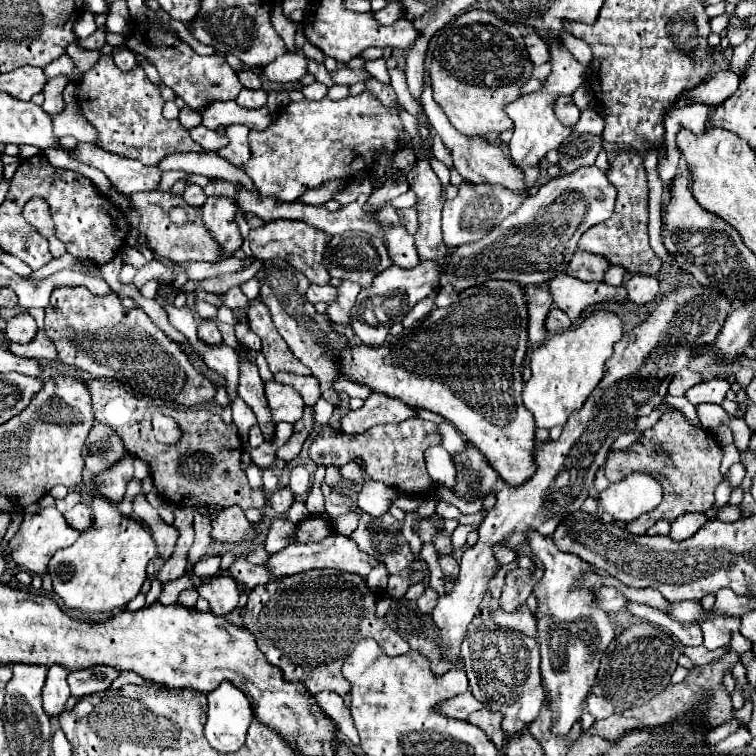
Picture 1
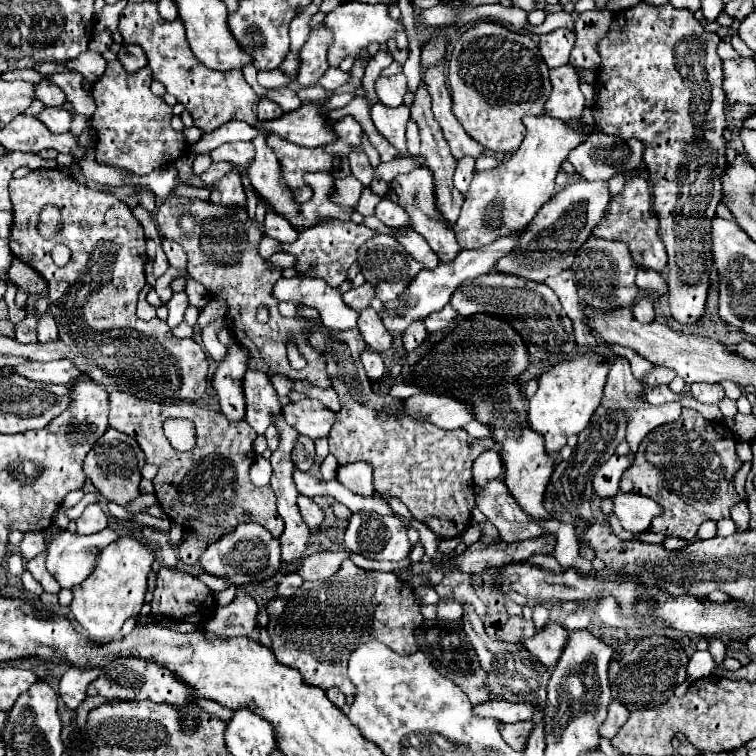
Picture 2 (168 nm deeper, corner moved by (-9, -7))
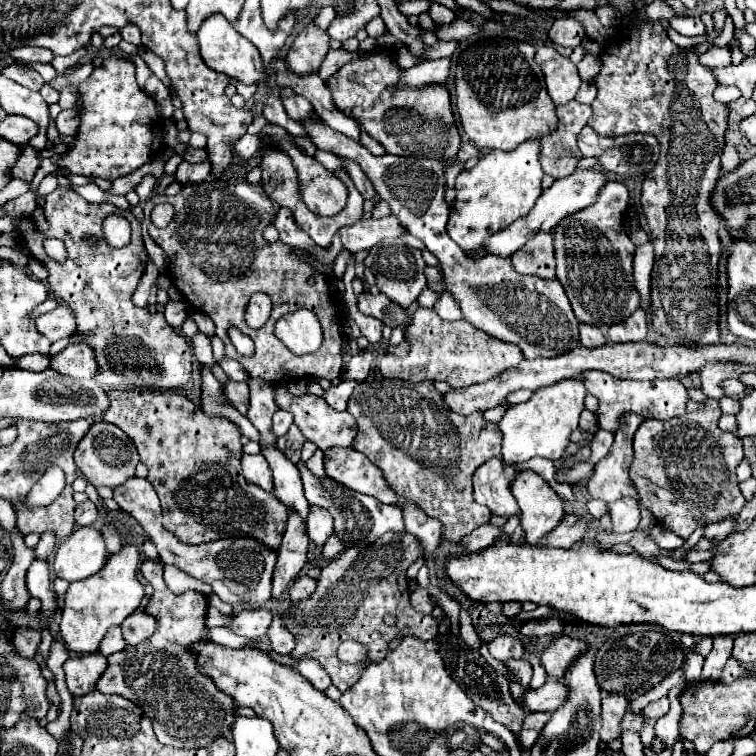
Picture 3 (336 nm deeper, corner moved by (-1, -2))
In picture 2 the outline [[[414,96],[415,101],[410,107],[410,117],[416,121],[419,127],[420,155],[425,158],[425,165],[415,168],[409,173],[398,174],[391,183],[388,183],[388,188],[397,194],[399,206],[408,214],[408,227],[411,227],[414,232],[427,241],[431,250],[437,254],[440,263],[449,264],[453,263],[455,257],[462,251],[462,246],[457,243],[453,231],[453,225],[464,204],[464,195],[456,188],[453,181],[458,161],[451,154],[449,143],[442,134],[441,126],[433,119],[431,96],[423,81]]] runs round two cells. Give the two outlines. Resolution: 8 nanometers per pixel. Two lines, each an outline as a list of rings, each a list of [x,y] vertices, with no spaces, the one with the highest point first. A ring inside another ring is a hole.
[[[423,81],[418,86],[417,93],[414,96],[415,101],[410,107],[410,117],[416,121],[419,127],[421,141],[420,155],[425,158],[424,166],[426,166],[426,169],[429,169],[430,173],[434,174],[434,197],[438,213],[445,218],[445,221],[449,221],[450,224],[454,225],[464,204],[464,195],[456,188],[453,181],[458,161],[451,154],[449,143],[446,141],[445,135],[442,134],[441,126],[433,119],[431,96],[429,96],[429,92]]]
[[[421,165],[409,173],[395,176],[393,181],[388,183],[388,188],[397,194],[399,206],[408,214],[408,227],[427,241],[431,250],[437,254],[440,263],[453,263],[455,257],[462,251],[462,246],[457,243],[453,225],[438,213],[434,197],[434,174],[430,173],[426,166]]]

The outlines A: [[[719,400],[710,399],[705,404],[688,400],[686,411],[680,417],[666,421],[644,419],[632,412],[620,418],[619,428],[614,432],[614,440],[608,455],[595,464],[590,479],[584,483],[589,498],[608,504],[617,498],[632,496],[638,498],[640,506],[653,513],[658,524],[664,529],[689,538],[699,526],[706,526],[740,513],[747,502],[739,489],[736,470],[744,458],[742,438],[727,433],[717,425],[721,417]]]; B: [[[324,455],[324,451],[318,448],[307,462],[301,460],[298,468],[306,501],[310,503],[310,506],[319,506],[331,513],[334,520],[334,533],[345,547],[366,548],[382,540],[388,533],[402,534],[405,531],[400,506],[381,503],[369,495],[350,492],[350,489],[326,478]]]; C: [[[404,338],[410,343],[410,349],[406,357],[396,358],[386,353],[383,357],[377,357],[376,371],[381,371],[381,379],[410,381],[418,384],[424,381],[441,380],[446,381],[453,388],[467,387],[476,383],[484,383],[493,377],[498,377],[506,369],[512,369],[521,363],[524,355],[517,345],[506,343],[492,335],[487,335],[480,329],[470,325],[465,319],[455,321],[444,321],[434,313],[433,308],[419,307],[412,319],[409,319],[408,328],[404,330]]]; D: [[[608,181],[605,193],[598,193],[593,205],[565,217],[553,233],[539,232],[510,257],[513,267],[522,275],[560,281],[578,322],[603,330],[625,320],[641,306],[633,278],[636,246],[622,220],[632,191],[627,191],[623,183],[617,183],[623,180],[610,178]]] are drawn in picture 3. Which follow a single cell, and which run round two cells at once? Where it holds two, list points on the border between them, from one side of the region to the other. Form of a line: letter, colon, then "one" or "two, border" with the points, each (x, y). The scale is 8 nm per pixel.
A: two, border (644, 419), (634, 432), (632, 440), (633, 455), (628, 467), (628, 478), (638, 497)
B: two, border (305, 462), (304, 465), (310, 472), (319, 478), (325, 478)
C: one
D: two, border (553, 233), (552, 243), (556, 279)

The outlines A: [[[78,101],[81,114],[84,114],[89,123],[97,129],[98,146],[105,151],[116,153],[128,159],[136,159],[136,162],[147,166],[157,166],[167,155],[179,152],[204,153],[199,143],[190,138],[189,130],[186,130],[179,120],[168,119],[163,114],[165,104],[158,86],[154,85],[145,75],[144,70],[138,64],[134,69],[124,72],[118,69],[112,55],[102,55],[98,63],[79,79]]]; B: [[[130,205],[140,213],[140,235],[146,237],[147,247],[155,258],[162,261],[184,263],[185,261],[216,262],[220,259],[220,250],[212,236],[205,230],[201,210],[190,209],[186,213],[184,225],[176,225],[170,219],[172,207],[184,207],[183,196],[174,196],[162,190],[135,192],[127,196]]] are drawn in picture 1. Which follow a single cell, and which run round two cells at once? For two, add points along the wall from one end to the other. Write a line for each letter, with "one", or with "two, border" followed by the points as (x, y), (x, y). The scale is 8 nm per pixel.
A: one
B: one

